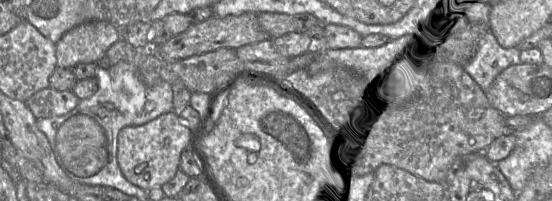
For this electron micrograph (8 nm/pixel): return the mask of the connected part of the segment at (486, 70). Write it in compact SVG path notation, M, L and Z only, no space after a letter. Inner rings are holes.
M488 31L480 39L473 59L463 67L486 92L498 74L507 67L520 63L520 50L517 47L502 47Z

